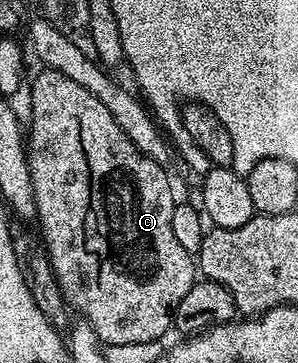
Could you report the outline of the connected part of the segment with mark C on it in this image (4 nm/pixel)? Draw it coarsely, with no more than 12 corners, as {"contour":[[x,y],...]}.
{"contour":[[61,72],[31,83],[43,119],[79,119],[107,242],[86,322],[100,344],[172,330],[197,263],[173,234],[164,164]]}

